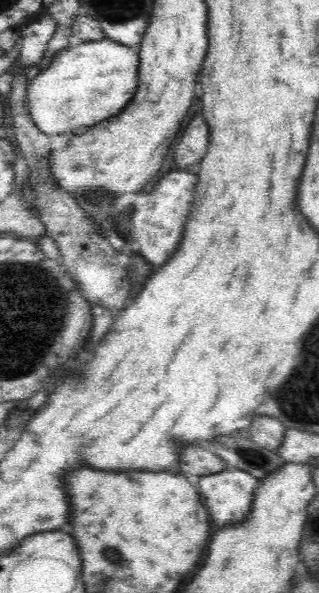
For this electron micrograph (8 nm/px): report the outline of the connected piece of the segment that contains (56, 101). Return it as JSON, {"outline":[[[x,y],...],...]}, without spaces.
{"outline":[[[109,38],[69,46],[52,58],[47,69],[33,71],[27,91],[29,114],[45,134],[71,134],[111,118],[131,102],[137,90],[139,55],[134,47]]]}

